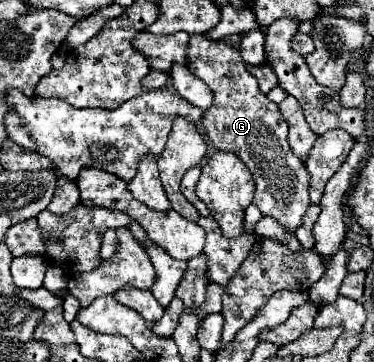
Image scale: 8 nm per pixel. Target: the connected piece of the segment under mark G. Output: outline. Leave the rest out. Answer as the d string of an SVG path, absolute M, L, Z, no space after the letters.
M194 34L190 36L190 50L186 58L190 72L214 92L214 102L202 118L204 134L218 150L230 150L246 162L256 182L254 204L258 210L294 232L310 206L310 176L304 162L294 156L288 146L288 126L278 110L278 104L270 102L260 92L256 78L248 72L236 48L218 40L208 40L204 34Z

